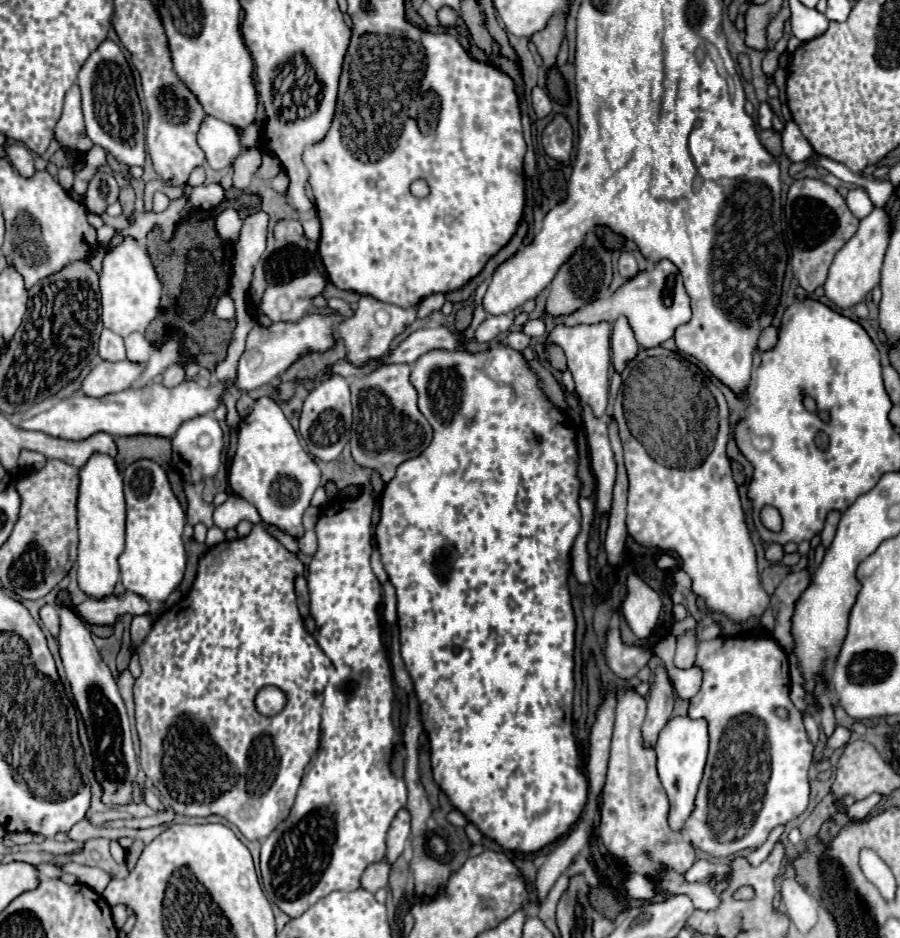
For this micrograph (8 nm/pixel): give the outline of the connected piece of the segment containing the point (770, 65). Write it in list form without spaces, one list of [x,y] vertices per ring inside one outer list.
[[[786,23],[786,33],[784,33],[784,37],[782,37],[772,49],[768,49],[766,55],[764,55],[764,59],[762,59],[762,71],[764,71],[768,83],[774,83],[774,73],[776,73],[776,69],[778,69],[778,57],[780,57],[780,53],[786,51],[786,41],[788,41],[788,37],[790,37],[790,23]]]

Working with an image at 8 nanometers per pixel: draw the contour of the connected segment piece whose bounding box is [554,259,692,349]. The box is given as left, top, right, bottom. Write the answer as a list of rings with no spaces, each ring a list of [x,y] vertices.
[[[662,259],[658,263],[654,263],[650,269],[638,271],[632,279],[624,281],[610,297],[598,299],[586,307],[580,307],[578,311],[570,313],[570,315],[560,315],[554,317],[556,325],[596,325],[602,321],[612,323],[612,317],[624,315],[630,323],[630,327],[636,333],[636,341],[640,347],[648,349],[648,347],[658,347],[662,345],[666,339],[674,337],[676,327],[688,323],[688,319],[692,317],[692,309],[690,309],[690,299],[688,293],[684,291],[684,279],[678,271],[678,267],[668,261]]]

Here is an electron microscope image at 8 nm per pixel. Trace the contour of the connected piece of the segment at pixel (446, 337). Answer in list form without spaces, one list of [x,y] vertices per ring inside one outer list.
[[[436,327],[436,329],[420,329],[414,331],[406,341],[398,345],[394,353],[386,357],[386,363],[408,363],[412,365],[418,357],[422,357],[428,351],[434,349],[456,349],[458,347],[458,337],[450,333],[446,327]]]

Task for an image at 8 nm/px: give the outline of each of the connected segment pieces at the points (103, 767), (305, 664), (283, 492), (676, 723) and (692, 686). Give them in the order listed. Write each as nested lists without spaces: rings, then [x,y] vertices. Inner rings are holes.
[[[60,605],[60,657],[66,669],[66,677],[70,681],[76,705],[84,717],[88,737],[92,743],[94,753],[94,771],[98,783],[104,787],[102,801],[108,805],[120,805],[132,801],[132,781],[136,779],[138,761],[132,745],[132,731],[130,721],[126,715],[124,701],[118,693],[118,685],[106,667],[106,663],[100,659],[98,649],[92,641],[92,633],[86,625],[86,621],[74,613],[70,607]]]
[[[254,525],[248,537],[224,541],[208,549],[208,553],[198,563],[198,573],[186,599],[178,601],[166,613],[162,613],[154,621],[146,639],[138,645],[138,661],[142,667],[142,675],[134,683],[134,701],[136,701],[136,731],[140,737],[140,767],[144,769],[146,777],[152,781],[152,785],[160,791],[160,795],[170,803],[170,807],[176,813],[188,815],[188,817],[220,815],[232,825],[236,825],[248,841],[266,839],[276,829],[276,825],[288,817],[302,773],[304,773],[304,767],[310,761],[312,753],[318,749],[322,691],[328,683],[328,673],[330,673],[332,663],[324,655],[324,651],[318,647],[314,637],[304,629],[304,621],[296,607],[294,579],[302,573],[304,573],[302,561],[294,553],[290,553],[282,543],[278,543],[272,535],[268,535],[268,531],[262,525]],[[266,685],[276,685],[288,695],[288,703],[284,711],[274,717],[264,717],[256,713],[256,707],[254,707],[256,693]],[[218,789],[226,789],[226,791],[220,793],[220,799],[214,799],[214,793],[218,793]]]
[[[268,395],[256,399],[250,415],[242,419],[236,453],[228,471],[228,483],[236,495],[244,497],[258,509],[264,523],[272,523],[296,539],[304,533],[302,515],[320,485],[320,469],[302,449],[294,427],[284,417],[276,399]]]
[[[688,715],[684,717],[672,717],[666,727],[660,731],[658,743],[656,743],[656,755],[658,755],[658,777],[660,783],[668,795],[670,811],[668,811],[668,823],[672,831],[682,833],[684,825],[688,821],[688,815],[694,811],[696,791],[704,773],[706,755],[708,755],[708,723],[706,719],[692,719]]]
[[[668,665],[668,677],[682,699],[694,697],[702,683],[702,671],[696,665],[690,669],[678,669],[676,665]]]

